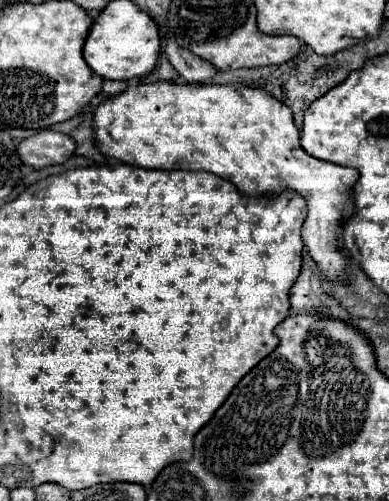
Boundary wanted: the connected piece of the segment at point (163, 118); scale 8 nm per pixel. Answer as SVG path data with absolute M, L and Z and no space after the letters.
M168 81L158 83L140 83L126 87L124 93L110 97L98 105L94 113L94 131L100 151L112 159L118 159L128 165L144 169L192 169L192 171L210 171L228 179L242 195L246 197L270 197L284 191L294 191L302 195L308 203L308 217L302 227L302 239L308 247L310 257L318 265L324 279L334 285L346 283L346 265L348 257L340 251L340 233L342 223L356 213L352 187L358 181L358 171L334 163L320 161L308 155L300 147L300 133L294 125L292 111L276 101L272 95L260 89L250 89L242 85L224 87L224 85L198 85L186 83L176 85Z

